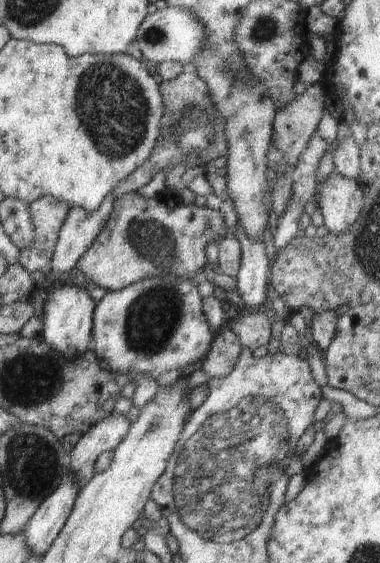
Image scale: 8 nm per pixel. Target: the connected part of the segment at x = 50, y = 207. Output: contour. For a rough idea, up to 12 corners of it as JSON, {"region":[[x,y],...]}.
{"region":[[52,196],[29,205],[35,239],[20,250],[29,273],[50,269],[69,205]]}

